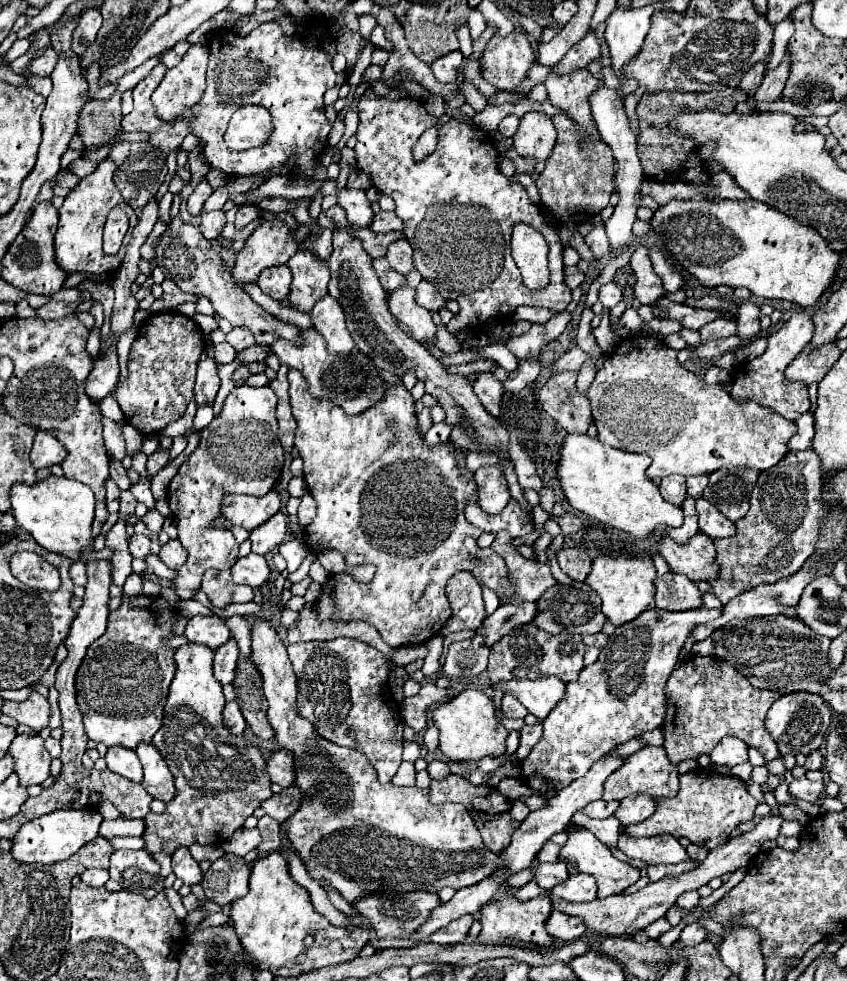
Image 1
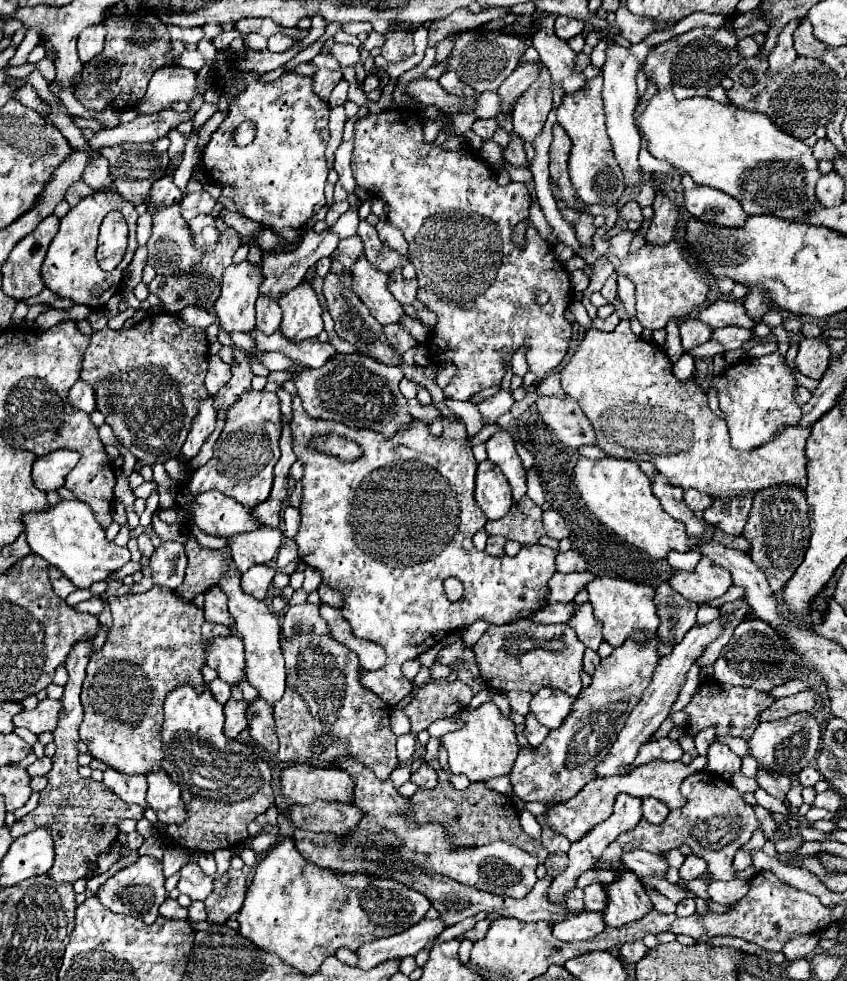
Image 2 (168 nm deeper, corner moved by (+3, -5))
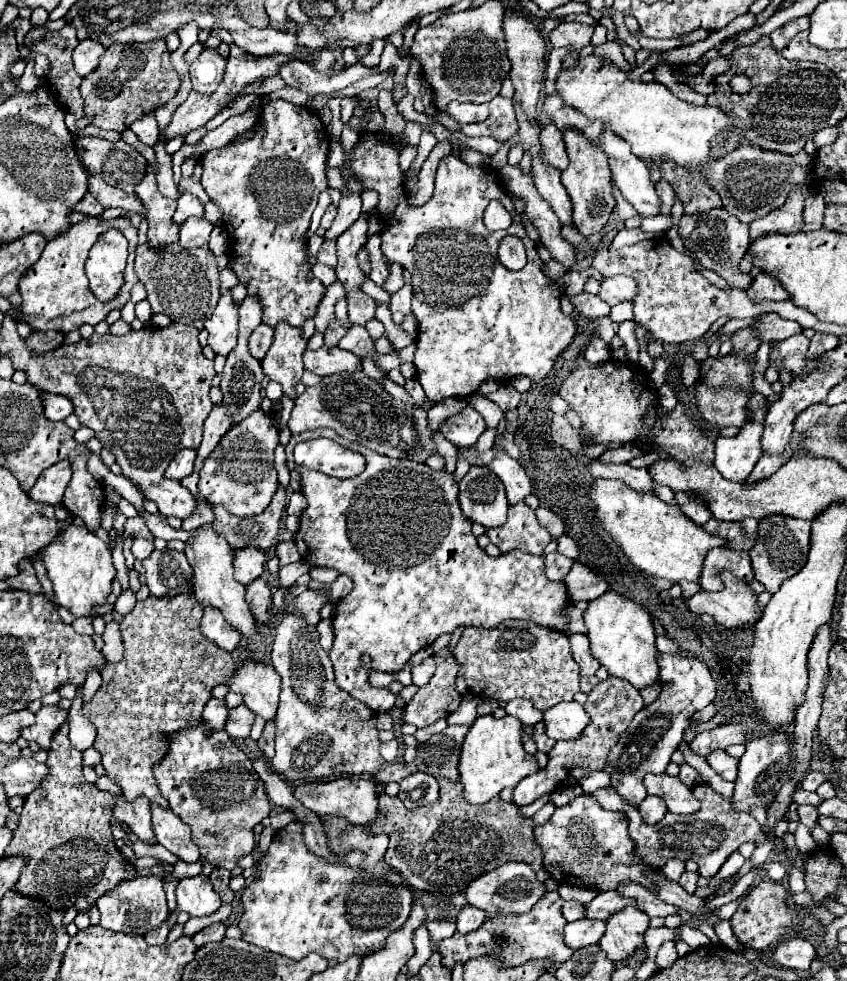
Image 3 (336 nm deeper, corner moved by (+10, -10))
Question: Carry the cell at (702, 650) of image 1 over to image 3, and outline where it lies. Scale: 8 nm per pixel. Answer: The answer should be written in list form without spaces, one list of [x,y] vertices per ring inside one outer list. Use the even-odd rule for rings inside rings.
[[[770,516],[768,520],[760,520],[760,536],[756,538],[756,548],[752,548],[750,558],[752,558],[752,568],[754,568],[754,576],[758,582],[762,582],[766,586],[766,590],[770,594],[778,592],[778,588],[782,586],[784,580],[792,578],[794,574],[798,574],[806,560],[808,560],[808,552],[810,552],[810,524],[806,520],[788,520],[788,516]]]

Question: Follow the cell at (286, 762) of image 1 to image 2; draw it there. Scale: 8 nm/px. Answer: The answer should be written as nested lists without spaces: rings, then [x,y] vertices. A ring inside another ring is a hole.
[[[291,763],[281,769],[279,789],[283,797],[293,803],[313,803],[315,799],[325,801],[351,801],[353,781],[341,769],[321,769],[309,763]]]

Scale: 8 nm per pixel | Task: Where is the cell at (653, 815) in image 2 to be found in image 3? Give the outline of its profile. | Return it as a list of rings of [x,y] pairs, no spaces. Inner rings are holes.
[[[646,796],[640,804],[638,804],[638,812],[642,814],[644,822],[648,824],[656,824],[664,818],[666,814],[666,802],[660,796]]]

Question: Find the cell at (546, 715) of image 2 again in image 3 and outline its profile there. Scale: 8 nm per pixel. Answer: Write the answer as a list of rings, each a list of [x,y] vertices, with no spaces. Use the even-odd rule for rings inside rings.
[[[562,702],[544,710],[546,734],[554,740],[576,740],[590,724],[590,716],[578,702]]]

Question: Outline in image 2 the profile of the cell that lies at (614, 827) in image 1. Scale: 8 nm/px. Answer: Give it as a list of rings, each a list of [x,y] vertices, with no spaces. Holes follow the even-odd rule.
[[[623,849],[621,861],[623,861],[631,871],[635,871],[637,877],[645,877],[645,875],[665,877],[665,871],[669,869],[669,865],[665,863],[663,857],[659,857],[659,855],[655,855],[655,853],[641,851],[641,849]]]

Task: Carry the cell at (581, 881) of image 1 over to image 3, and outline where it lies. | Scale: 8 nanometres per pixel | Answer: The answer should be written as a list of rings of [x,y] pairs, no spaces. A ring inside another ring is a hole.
[[[600,892],[588,906],[586,906],[586,916],[588,918],[600,918],[600,920],[608,920],[612,914],[634,906],[638,908],[638,902],[634,898],[626,898],[622,894],[614,892]]]

